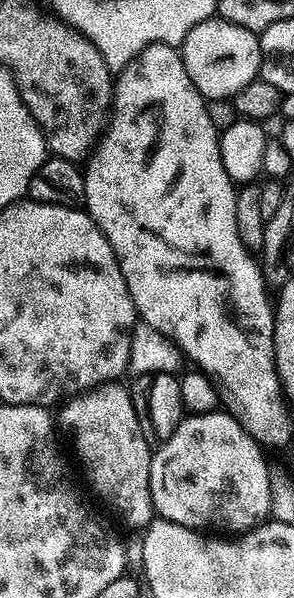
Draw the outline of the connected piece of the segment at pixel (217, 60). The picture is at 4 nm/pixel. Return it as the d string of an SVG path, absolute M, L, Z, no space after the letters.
M220 17L205 19L195 25L195 29L191 29L179 45L179 50L187 77L191 77L195 89L199 89L206 101L232 100L261 73L261 41L258 32L248 31Z

